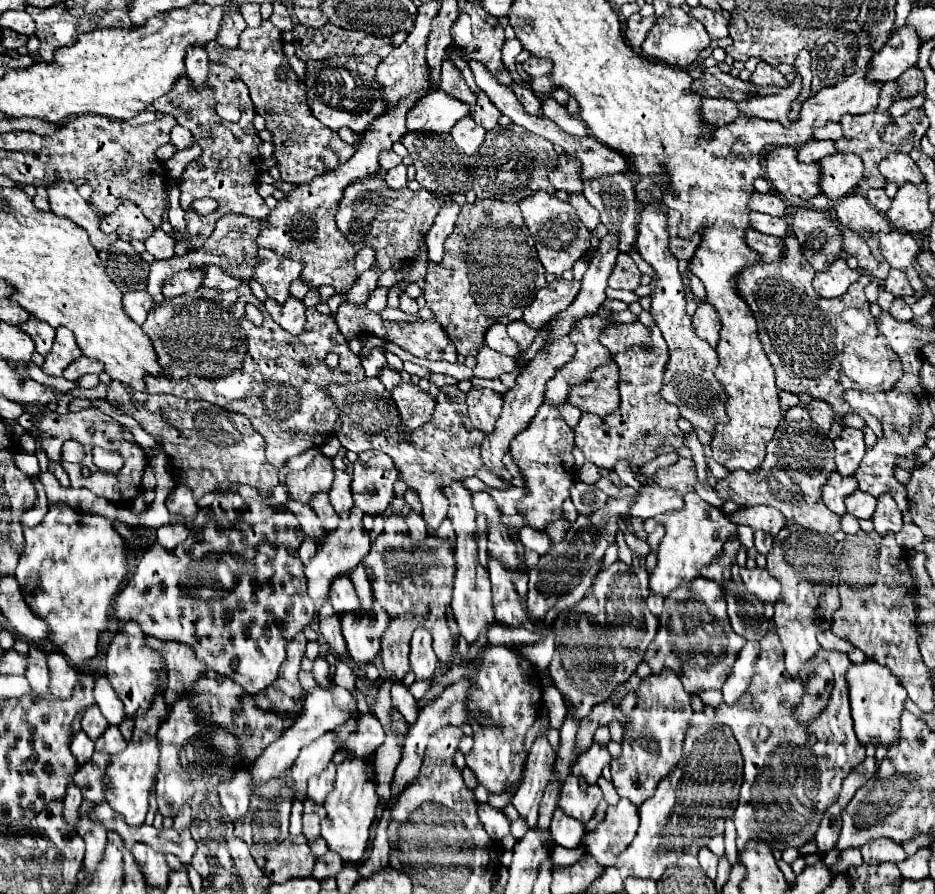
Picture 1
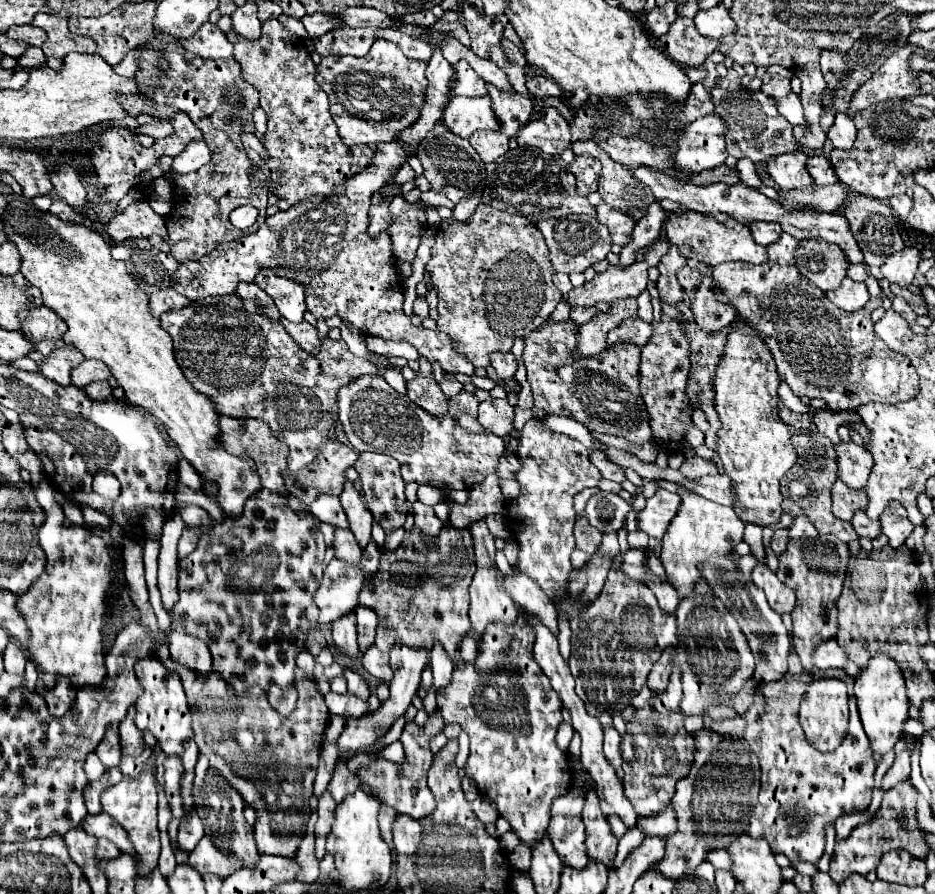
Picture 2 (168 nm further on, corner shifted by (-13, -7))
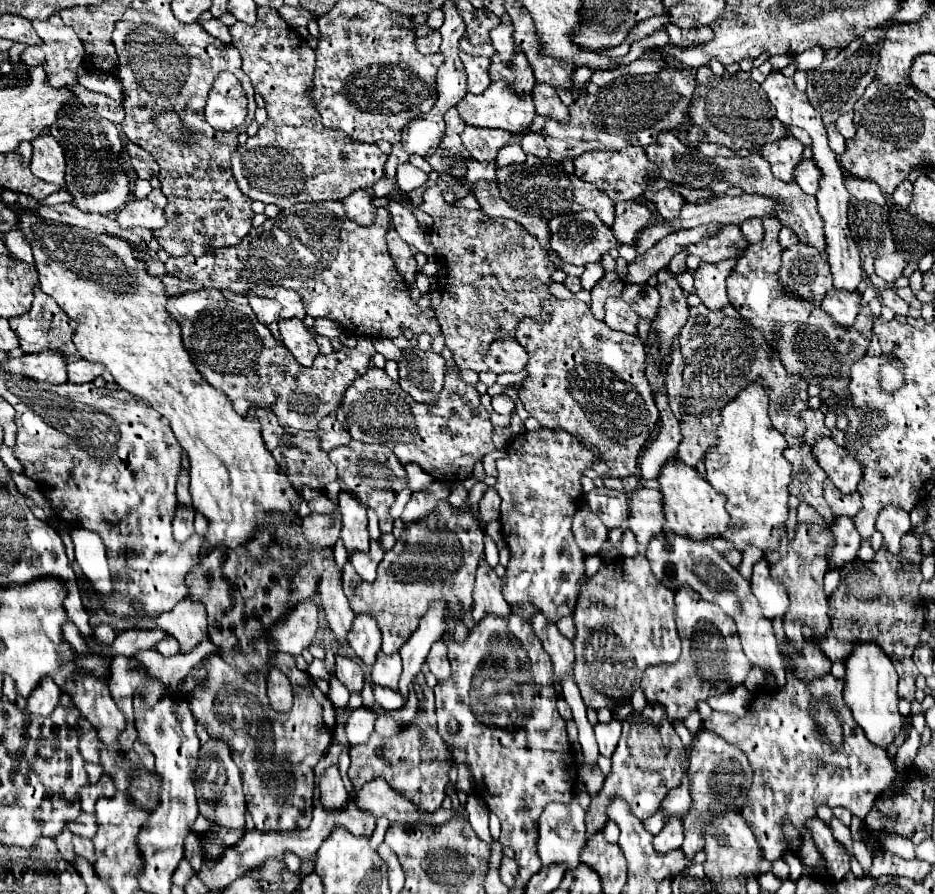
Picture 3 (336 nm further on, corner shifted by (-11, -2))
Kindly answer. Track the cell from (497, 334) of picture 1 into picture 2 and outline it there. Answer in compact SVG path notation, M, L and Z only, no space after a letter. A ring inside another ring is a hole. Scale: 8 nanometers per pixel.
M571 322L553 324L553 326L541 326L529 336L525 336L525 350L523 350L523 362L527 368L527 380L533 390L533 402L535 402L535 418L545 418L547 414L557 416L569 416L581 424L585 424L589 430L605 432L613 436L623 436L635 444L645 444L651 438L651 428L647 420L647 410L643 404L643 398L639 394L639 354L641 348L635 344L617 344L613 348L607 348L605 352L577 360L571 356L571 350L577 344L577 326Z

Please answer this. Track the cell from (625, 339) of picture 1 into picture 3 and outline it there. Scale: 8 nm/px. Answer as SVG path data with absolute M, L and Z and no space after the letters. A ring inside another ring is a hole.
M607 299L605 323L611 329L635 335L637 333L637 321L639 321L639 317L635 315L635 311L631 311L631 307L627 307L627 303L623 299Z

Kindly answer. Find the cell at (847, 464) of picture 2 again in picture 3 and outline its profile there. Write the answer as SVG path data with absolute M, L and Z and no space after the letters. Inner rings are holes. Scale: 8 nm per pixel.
M827 437L817 439L811 449L815 453L815 461L833 481L833 485L839 489L841 495L849 495L857 489L857 483L861 481L863 475L863 467L847 453L845 447L835 445L835 441Z

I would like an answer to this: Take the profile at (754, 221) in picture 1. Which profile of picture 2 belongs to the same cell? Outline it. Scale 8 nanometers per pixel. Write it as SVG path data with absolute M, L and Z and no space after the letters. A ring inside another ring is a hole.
M753 222L749 224L749 228L755 242L763 246L769 246L781 238L781 226L775 222Z

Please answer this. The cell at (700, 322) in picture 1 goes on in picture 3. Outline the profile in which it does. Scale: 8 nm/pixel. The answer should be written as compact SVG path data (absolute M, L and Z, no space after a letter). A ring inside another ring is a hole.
M737 257L719 261L719 263L701 263L699 269L695 271L695 293L709 309L717 311L729 303L725 281L733 271L735 263L737 263Z

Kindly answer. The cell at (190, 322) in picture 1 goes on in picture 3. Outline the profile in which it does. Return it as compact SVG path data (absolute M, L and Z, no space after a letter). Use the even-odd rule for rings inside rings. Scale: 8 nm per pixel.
M203 289L203 291L169 297L167 311L175 321L179 321L183 329L183 343L191 353L199 373L215 389L223 391L233 401L233 407L239 415L245 415L249 411L249 405L257 405L257 407L273 409L281 425L291 425L295 429L307 429L307 431L317 429L317 423L341 405L343 395L347 387L353 383L353 379L357 379L369 369L369 359L375 353L373 341L359 337L355 347L343 347L337 353L317 355L313 367L307 369L291 357L291 353L271 335L271 331L265 325L257 323L257 317L249 305L227 301L223 293L215 289Z

